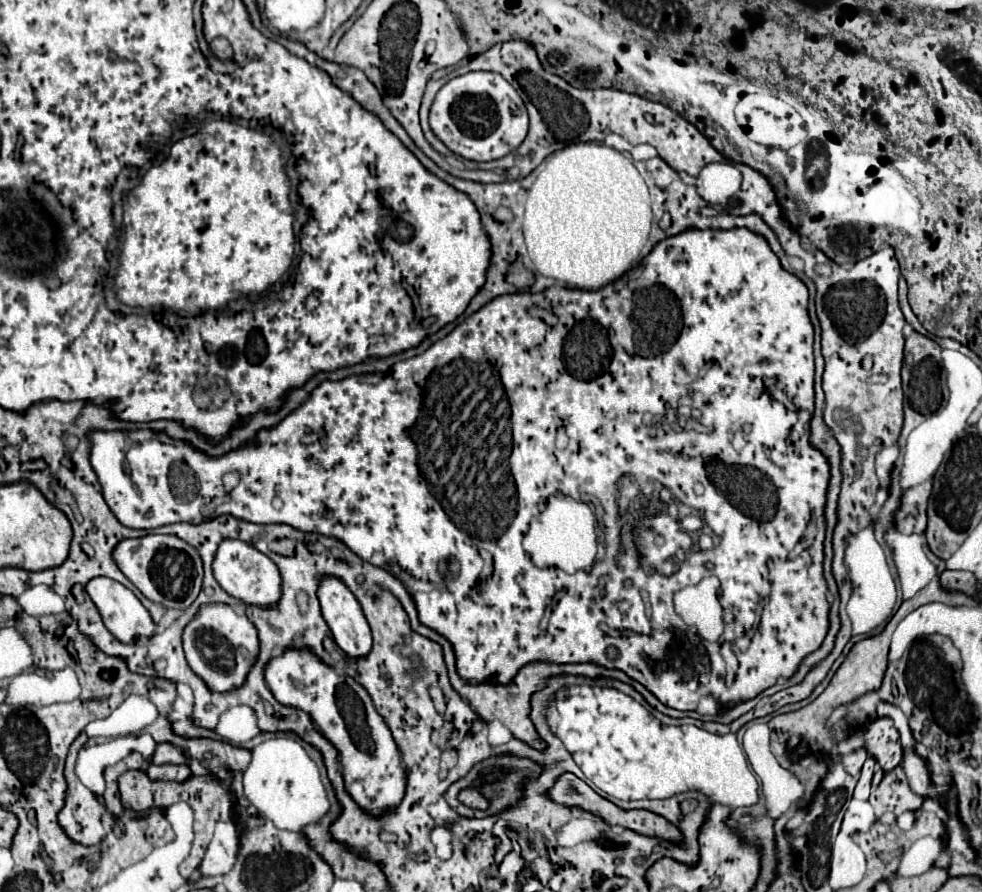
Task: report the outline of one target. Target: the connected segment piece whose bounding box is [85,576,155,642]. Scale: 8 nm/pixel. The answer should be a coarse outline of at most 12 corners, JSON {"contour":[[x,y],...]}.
{"contour":[[91,578],[91,596],[121,642],[155,634],[147,608],[123,584]]}

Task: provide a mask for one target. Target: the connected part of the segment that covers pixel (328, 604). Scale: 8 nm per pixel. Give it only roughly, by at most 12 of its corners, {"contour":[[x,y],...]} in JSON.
{"contour":[[337,576],[317,588],[333,638],[353,658],[371,650],[371,628]]}

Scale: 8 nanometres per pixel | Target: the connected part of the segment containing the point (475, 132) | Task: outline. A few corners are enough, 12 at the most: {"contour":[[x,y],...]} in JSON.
{"contour":[[467,72],[435,96],[429,126],[487,162],[527,136],[517,90]]}

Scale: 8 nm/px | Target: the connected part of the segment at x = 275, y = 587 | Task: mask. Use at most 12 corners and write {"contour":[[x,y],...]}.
{"contour":[[225,538],[213,558],[221,588],[245,604],[273,606],[277,566],[243,540]]}

